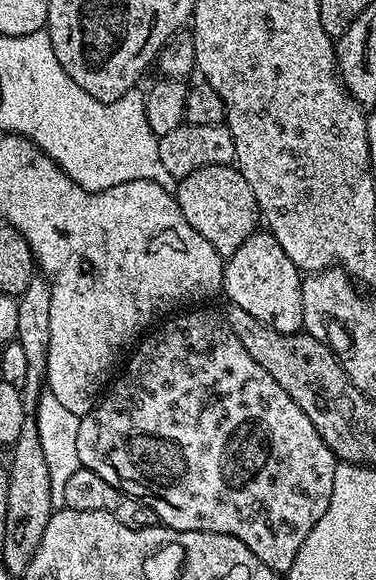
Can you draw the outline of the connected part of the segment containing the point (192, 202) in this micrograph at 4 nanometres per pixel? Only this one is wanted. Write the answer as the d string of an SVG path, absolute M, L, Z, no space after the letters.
M234 164L210 165L201 167L189 175L178 178L178 185L173 194L175 202L185 215L185 223L202 235L224 259L231 257L253 235L261 225L259 204L253 195L253 187L245 183Z

